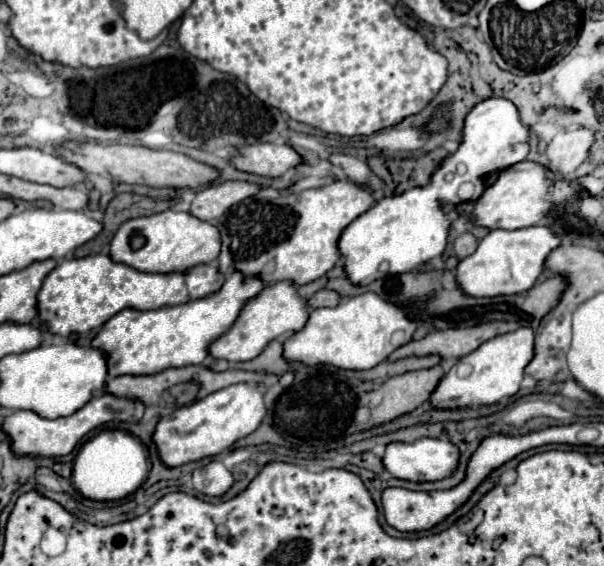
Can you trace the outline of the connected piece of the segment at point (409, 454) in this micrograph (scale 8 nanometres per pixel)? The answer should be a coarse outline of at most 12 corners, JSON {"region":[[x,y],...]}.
{"region":[[445,438],[393,442],[383,464],[409,482],[443,480],[459,464]]}

